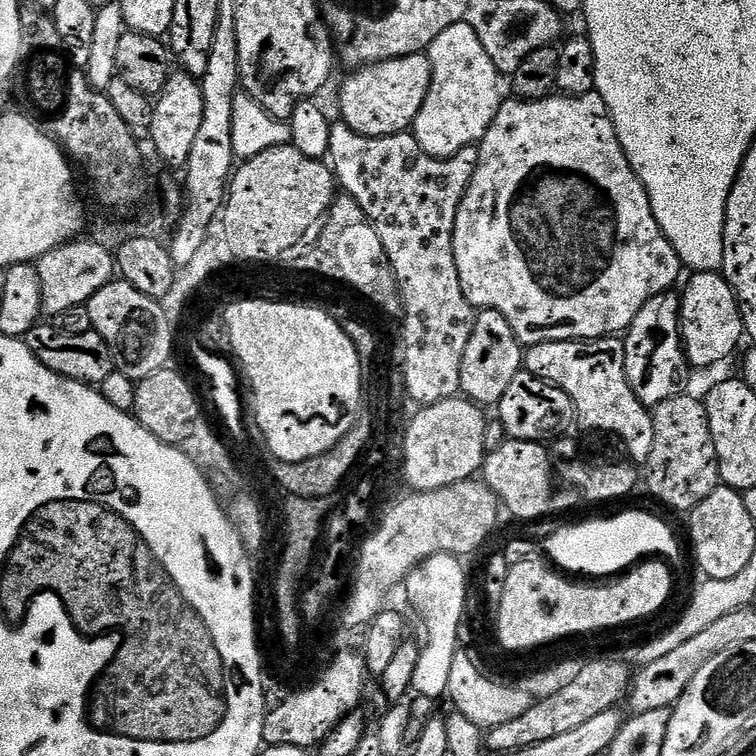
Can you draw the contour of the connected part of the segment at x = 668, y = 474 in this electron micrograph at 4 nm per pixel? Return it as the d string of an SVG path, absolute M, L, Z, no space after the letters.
M692 394L672 397L668 401L655 405L656 441L652 455L646 461L646 484L648 488L664 504L672 508L688 508L695 510L712 491L721 485L720 462L714 448L714 438L710 432L710 418L703 399L695 400Z

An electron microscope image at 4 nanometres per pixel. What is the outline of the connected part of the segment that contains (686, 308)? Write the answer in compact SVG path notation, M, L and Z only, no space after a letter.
M697 272L690 278L681 297L683 346L693 367L712 366L728 359L745 339L743 312L733 283L723 273Z

